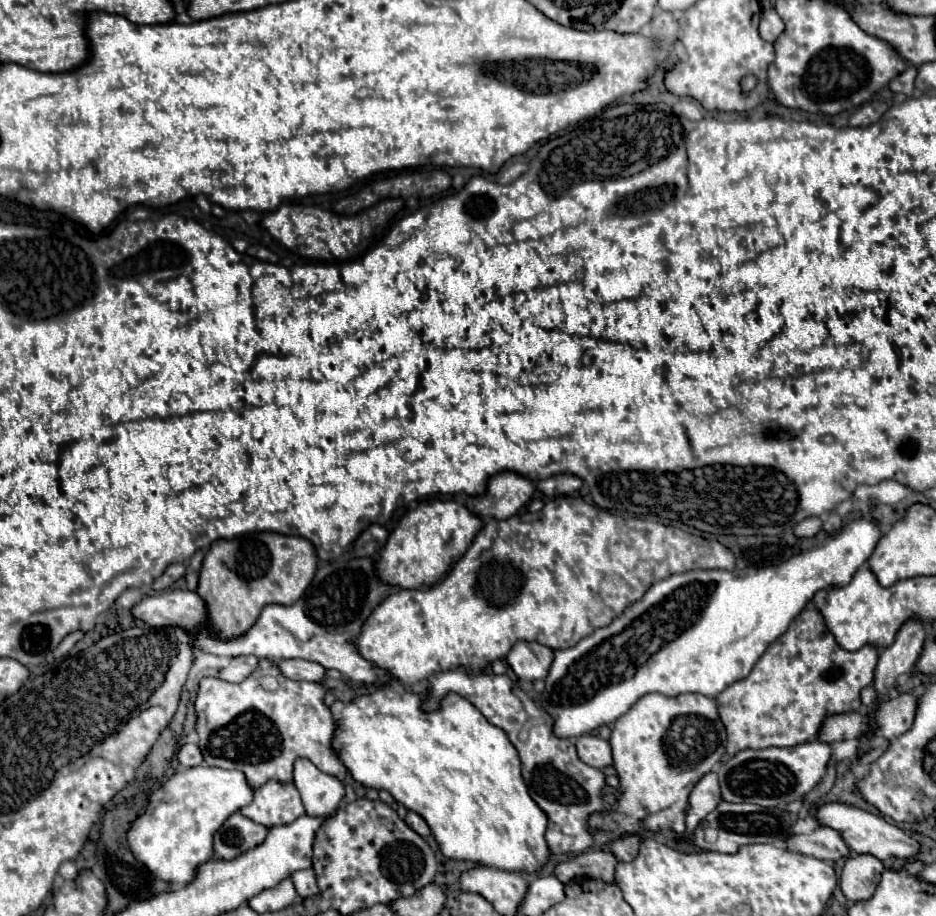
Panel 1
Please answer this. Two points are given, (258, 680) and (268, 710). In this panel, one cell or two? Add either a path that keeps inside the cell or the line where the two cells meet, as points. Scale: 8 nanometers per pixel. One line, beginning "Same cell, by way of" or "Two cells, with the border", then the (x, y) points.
Same cell, by way of (249, 693)

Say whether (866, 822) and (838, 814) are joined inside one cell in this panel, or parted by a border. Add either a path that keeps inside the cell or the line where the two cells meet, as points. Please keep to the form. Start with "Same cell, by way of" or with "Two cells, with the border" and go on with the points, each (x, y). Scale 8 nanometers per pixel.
Same cell, by way of (852, 823)

